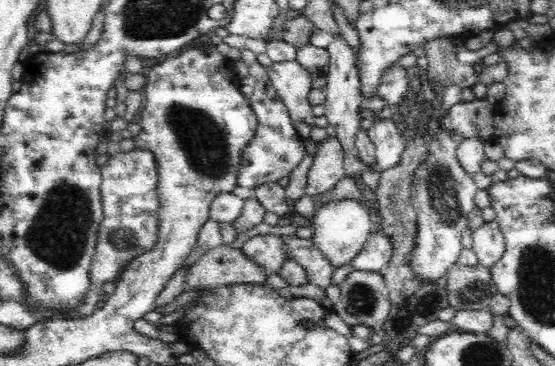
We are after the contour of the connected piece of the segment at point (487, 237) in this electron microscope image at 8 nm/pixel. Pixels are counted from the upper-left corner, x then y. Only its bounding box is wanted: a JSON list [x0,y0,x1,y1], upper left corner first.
[472,219,506,268]

